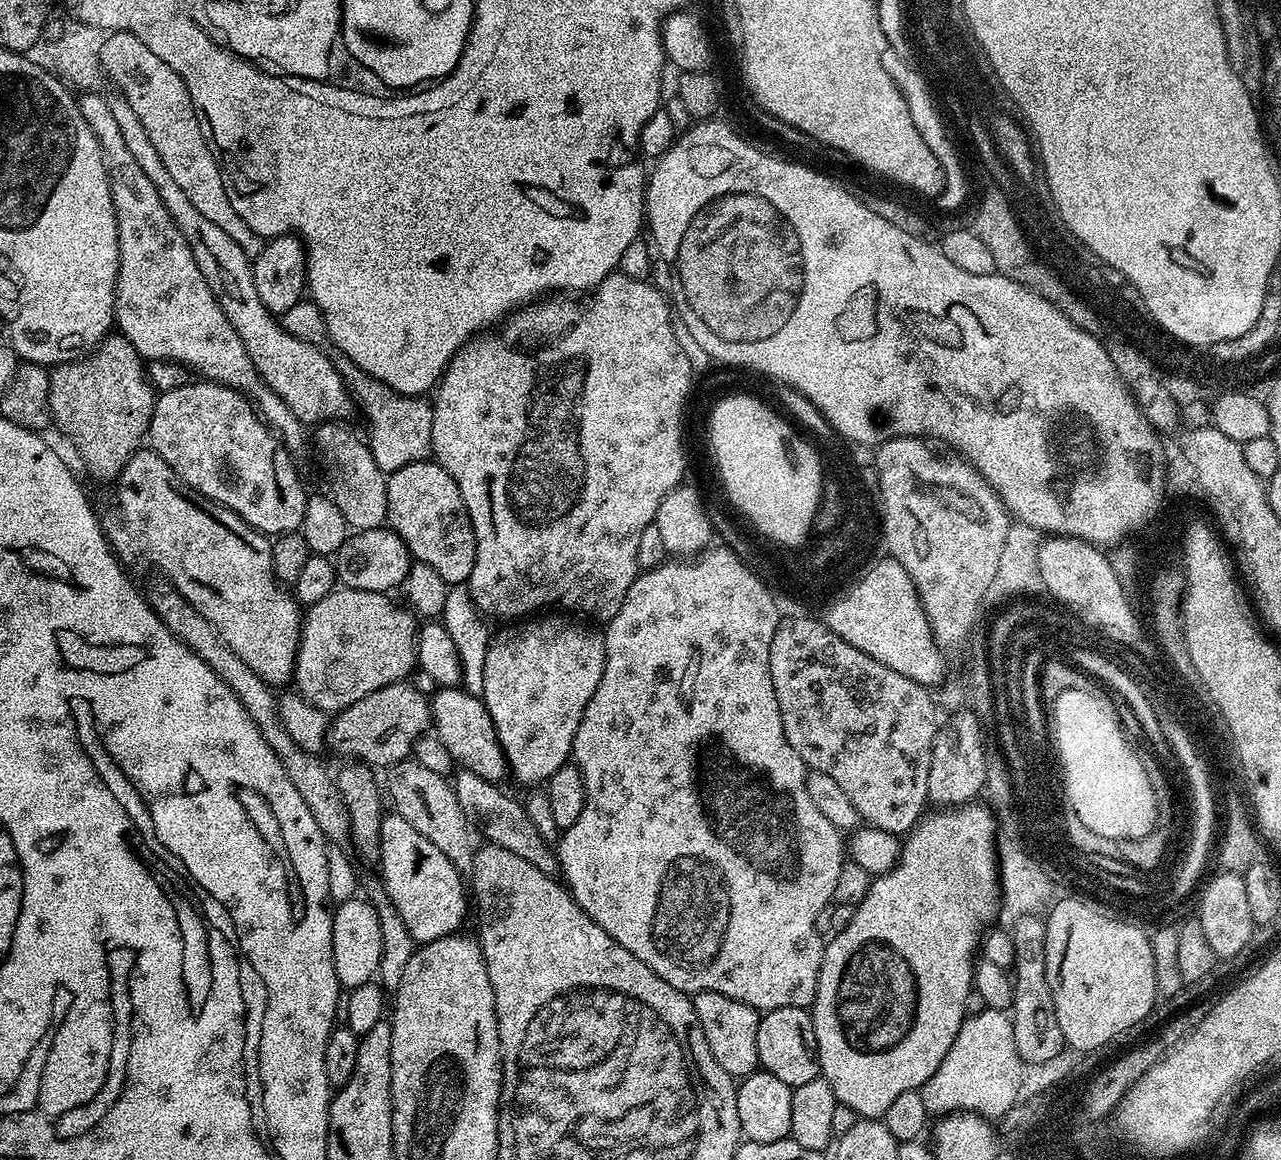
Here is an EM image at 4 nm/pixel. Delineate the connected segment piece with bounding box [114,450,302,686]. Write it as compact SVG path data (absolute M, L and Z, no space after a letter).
M139 450L133 453L132 457L126 462L125 468L121 471L119 479L115 481L114 488L116 488L116 500L120 503L120 512L124 515L125 522L130 527L137 528L140 531L140 536L144 539L145 546L148 547L149 558L165 572L163 575L188 600L188 604L213 624L218 635L228 644L230 650L243 662L246 662L247 666L254 670L254 674L258 674L258 678L264 680L269 686L284 684L287 680L289 683L296 671L296 651L300 645L302 631L302 608L295 595L291 591L285 590L276 581L276 575L272 573L272 540L265 536L263 532L254 530L254 526L250 526L242 517L234 514L234 510L216 504L213 500L207 500L205 496L195 492L189 484L182 482L182 478L178 478L178 474L174 474L174 470L170 470L168 463L157 452L151 450Z

